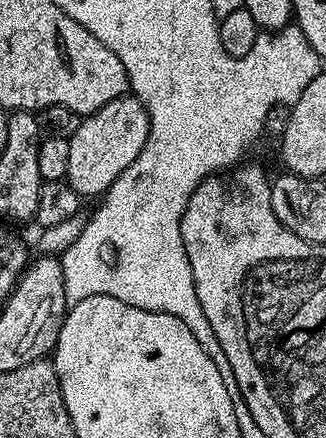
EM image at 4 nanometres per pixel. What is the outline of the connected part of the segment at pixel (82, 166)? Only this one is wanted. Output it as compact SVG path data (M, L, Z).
M129 93L108 102L95 113L84 116L75 133L68 139L70 160L67 161L65 181L82 198L104 194L142 152L148 132L149 113L137 97Z

